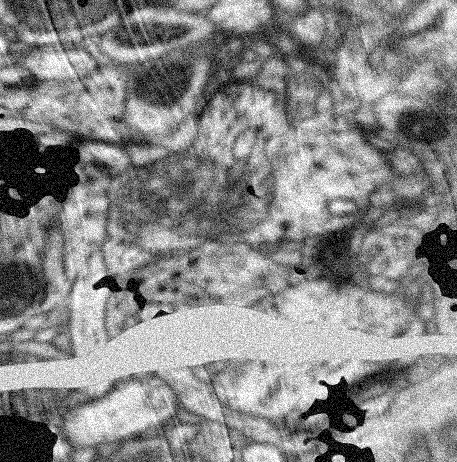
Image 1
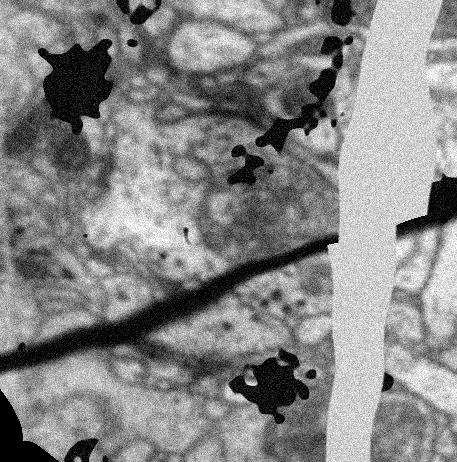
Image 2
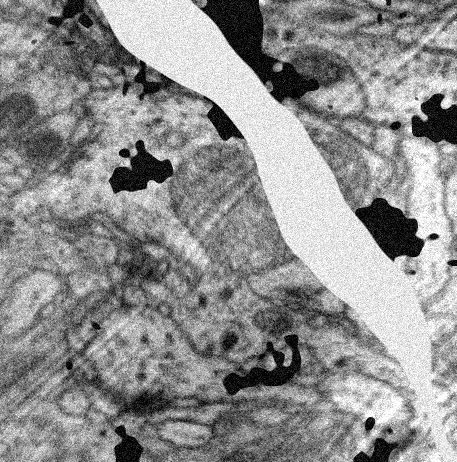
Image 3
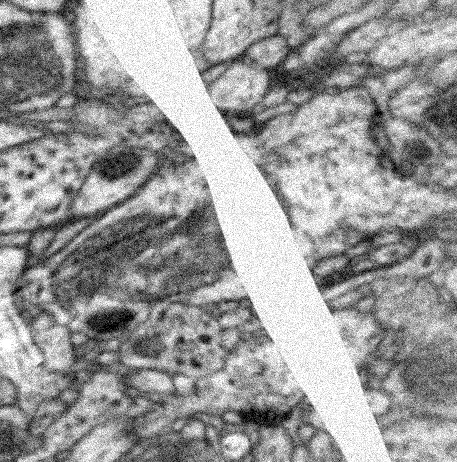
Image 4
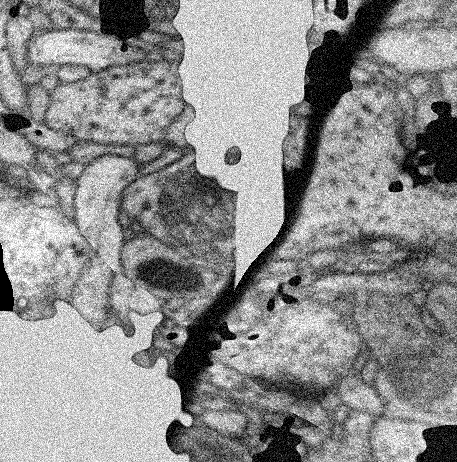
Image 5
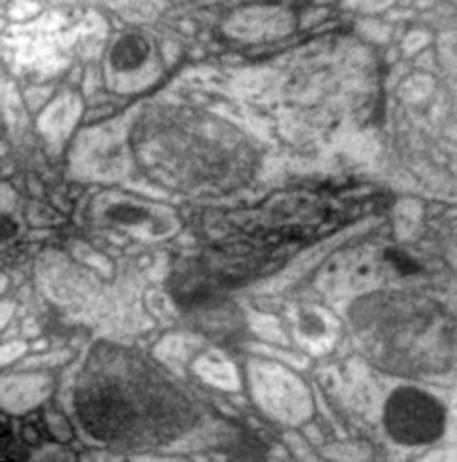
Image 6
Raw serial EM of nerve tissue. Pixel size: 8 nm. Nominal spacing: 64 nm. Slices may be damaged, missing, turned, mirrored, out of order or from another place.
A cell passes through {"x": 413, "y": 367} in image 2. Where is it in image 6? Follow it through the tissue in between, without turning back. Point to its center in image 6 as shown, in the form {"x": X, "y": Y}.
{"x": 19, "y": 394}

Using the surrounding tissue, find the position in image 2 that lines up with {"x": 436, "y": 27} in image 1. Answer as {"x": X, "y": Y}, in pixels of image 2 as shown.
{"x": 9, "y": 4}

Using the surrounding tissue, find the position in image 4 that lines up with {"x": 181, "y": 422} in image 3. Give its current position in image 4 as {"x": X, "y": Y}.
{"x": 237, "y": 435}

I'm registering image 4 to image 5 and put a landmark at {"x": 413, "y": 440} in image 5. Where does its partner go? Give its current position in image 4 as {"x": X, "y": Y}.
{"x": 416, "y": 436}

